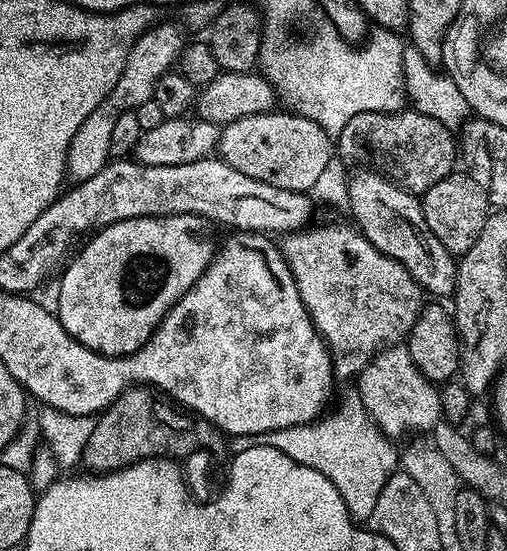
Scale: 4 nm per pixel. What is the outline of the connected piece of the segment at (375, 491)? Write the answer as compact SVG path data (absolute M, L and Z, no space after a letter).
M349 387L335 412L327 413L323 418L306 425L257 432L253 436L230 434L226 438L226 452L230 456L247 451L248 448L272 447L295 462L319 471L334 483L348 509L349 517L357 523L370 520L386 481L398 470L399 451L392 445L392 440L370 418L363 406L362 396L355 387Z

